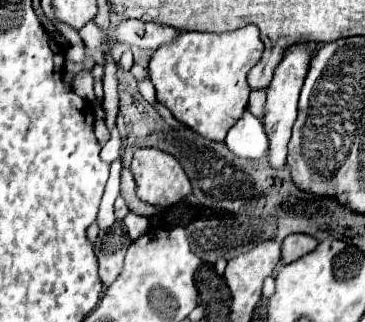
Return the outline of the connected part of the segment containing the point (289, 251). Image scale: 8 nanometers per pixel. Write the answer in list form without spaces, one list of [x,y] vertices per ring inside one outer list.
[[[291,234],[289,238],[283,240],[283,248],[281,248],[281,262],[283,264],[291,264],[299,258],[303,258],[305,254],[309,254],[311,250],[315,250],[319,242],[313,236],[307,234]]]

